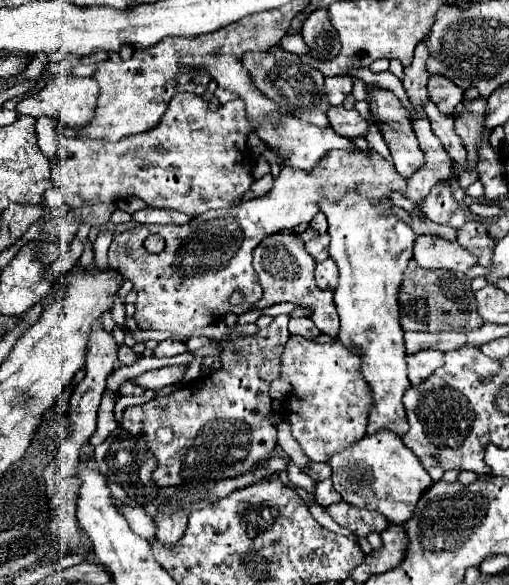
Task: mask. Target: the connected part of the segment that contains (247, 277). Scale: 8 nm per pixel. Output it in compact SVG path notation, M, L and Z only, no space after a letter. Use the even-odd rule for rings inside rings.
M333 150L311 172L281 168L267 196L245 200L231 208L203 212L183 226L137 224L127 232L115 234L109 248L109 264L133 282L137 292L135 320L139 328L171 332L175 340L187 342L195 330L215 324L227 312L249 312L263 296L257 272L251 266L251 254L257 244L275 232L309 222L319 212L319 194L335 200L345 190L355 190L377 202L389 196L391 190L403 194L405 178L375 150L371 150L371 156L363 150ZM149 234L161 234L165 238L165 250L161 254L149 254L145 250L143 242ZM235 290L245 294L245 302L233 310L227 300Z

